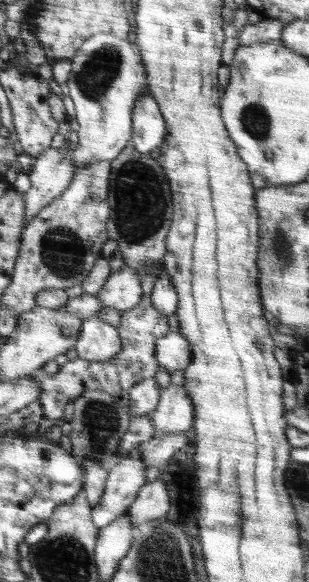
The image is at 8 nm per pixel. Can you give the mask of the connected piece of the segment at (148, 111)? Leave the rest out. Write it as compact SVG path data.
M149 88L136 100L132 110L132 146L142 154L150 153L154 148L161 148L166 138L166 125L157 103L149 94Z

